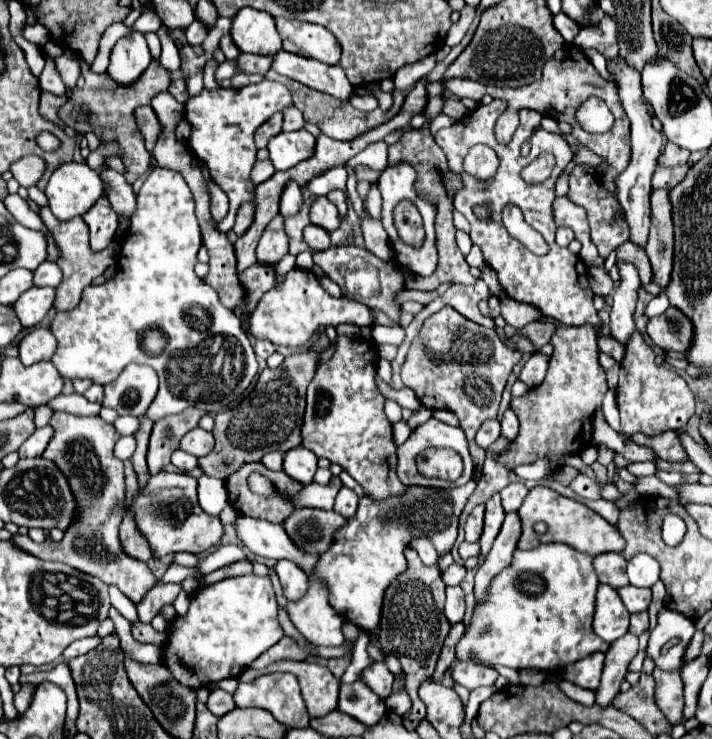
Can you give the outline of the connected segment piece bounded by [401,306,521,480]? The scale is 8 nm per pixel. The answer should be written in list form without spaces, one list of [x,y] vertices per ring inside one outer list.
[[[445,306],[429,316],[423,322],[419,336],[411,342],[407,360],[401,370],[401,378],[405,386],[415,390],[419,402],[425,408],[445,408],[459,418],[461,430],[469,440],[469,454],[475,466],[473,480],[479,480],[481,462],[485,460],[485,450],[475,444],[475,434],[483,420],[497,416],[507,376],[519,360],[521,358],[517,358],[517,352],[503,346],[495,330],[483,328],[467,320],[451,306]]]

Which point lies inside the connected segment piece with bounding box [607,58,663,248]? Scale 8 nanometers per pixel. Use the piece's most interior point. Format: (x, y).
(633, 187)

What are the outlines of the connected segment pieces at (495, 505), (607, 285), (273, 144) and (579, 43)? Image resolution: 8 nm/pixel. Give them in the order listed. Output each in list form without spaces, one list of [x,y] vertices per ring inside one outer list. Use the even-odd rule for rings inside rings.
[[[493,494],[487,502],[485,502],[485,526],[483,526],[483,534],[479,540],[481,546],[481,556],[485,556],[489,552],[489,546],[493,544],[493,538],[499,534],[501,522],[503,522],[503,506],[501,506],[501,498],[499,494]]]
[[[605,266],[589,268],[589,286],[595,294],[601,294],[601,296],[607,296],[613,290],[613,280],[605,270]]]
[[[295,130],[273,136],[267,144],[267,150],[275,170],[289,170],[297,162],[309,158],[313,154],[313,146],[315,146],[313,134],[309,134],[307,130]]]
[[[603,18],[597,28],[581,28],[579,34],[575,36],[575,40],[571,42],[573,46],[577,46],[579,50],[589,50],[589,48],[595,48],[597,52],[601,52],[605,58],[613,60],[619,56],[619,50],[617,50],[617,28],[615,28],[615,22],[613,18]]]

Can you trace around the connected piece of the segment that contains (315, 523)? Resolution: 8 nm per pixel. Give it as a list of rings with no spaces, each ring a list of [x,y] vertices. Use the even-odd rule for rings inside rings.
[[[299,508],[285,518],[283,528],[305,554],[323,554],[333,544],[335,532],[345,524],[345,518],[333,510]]]

